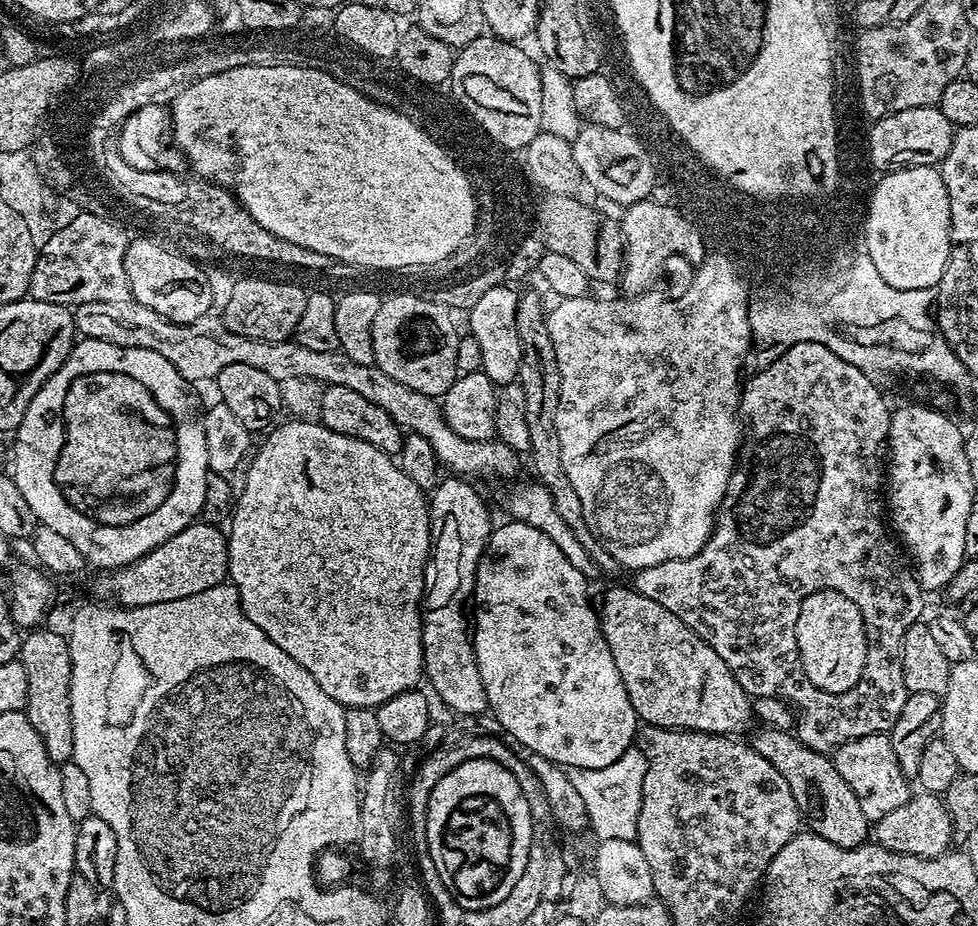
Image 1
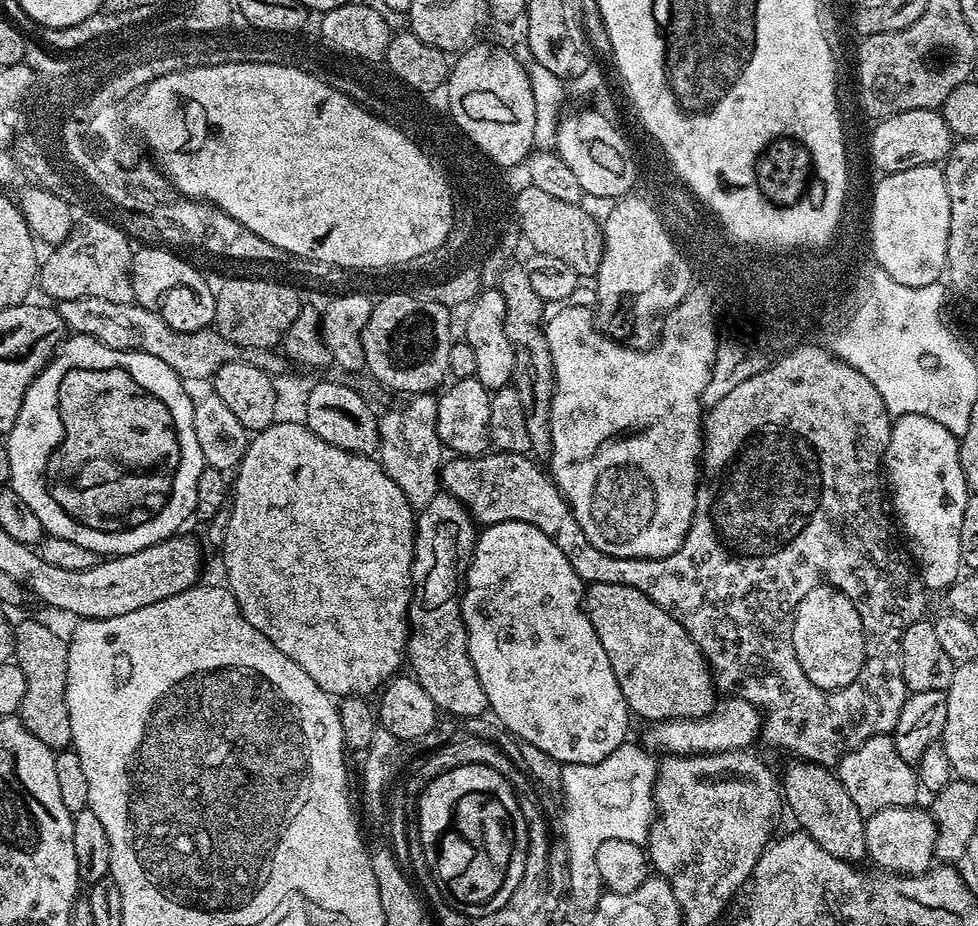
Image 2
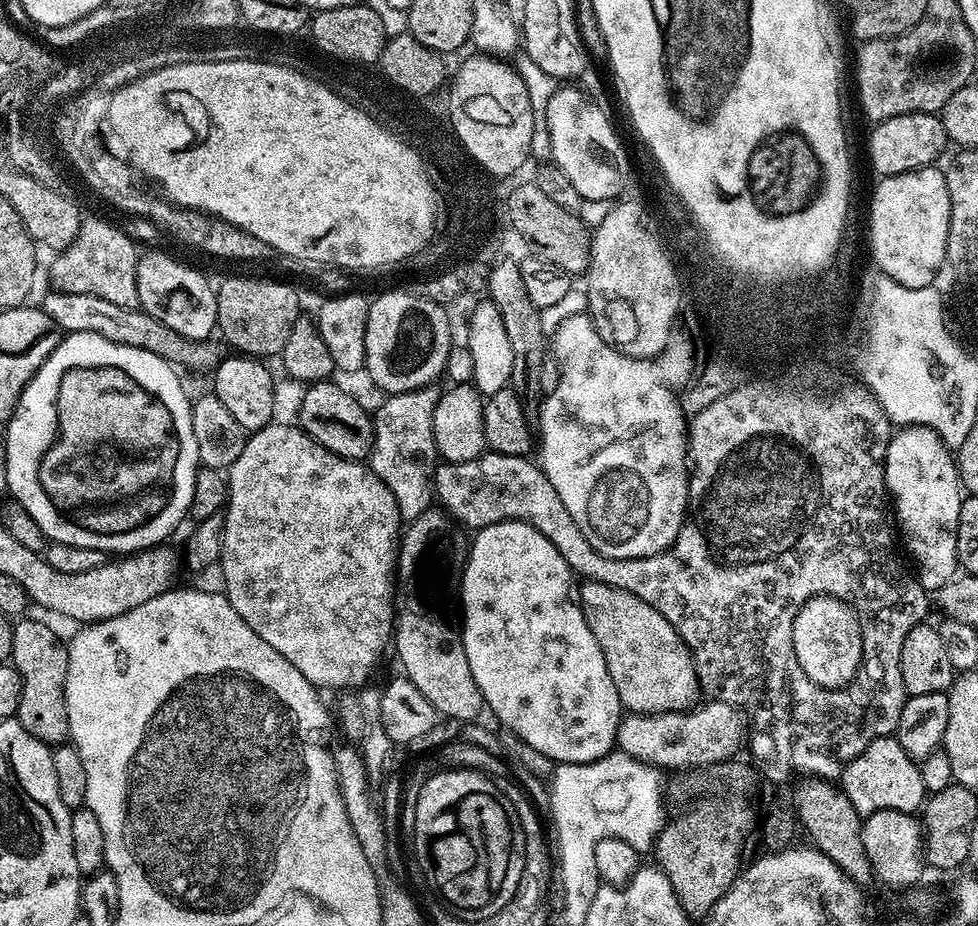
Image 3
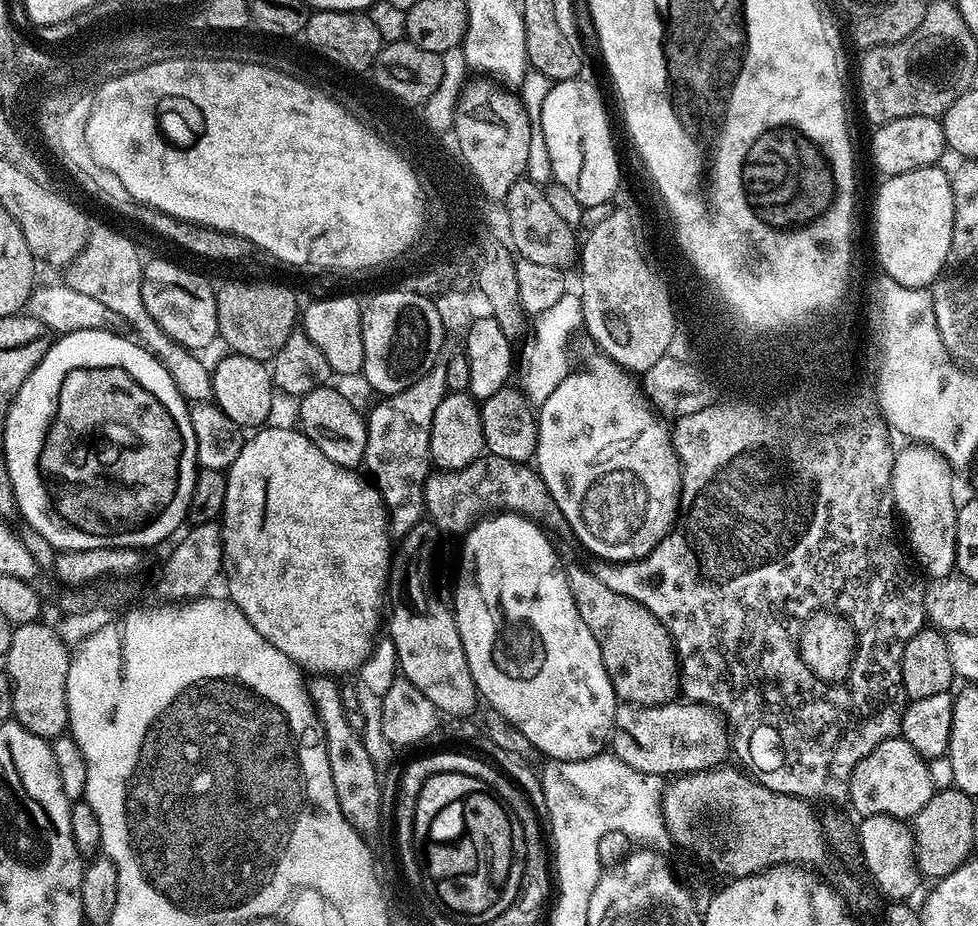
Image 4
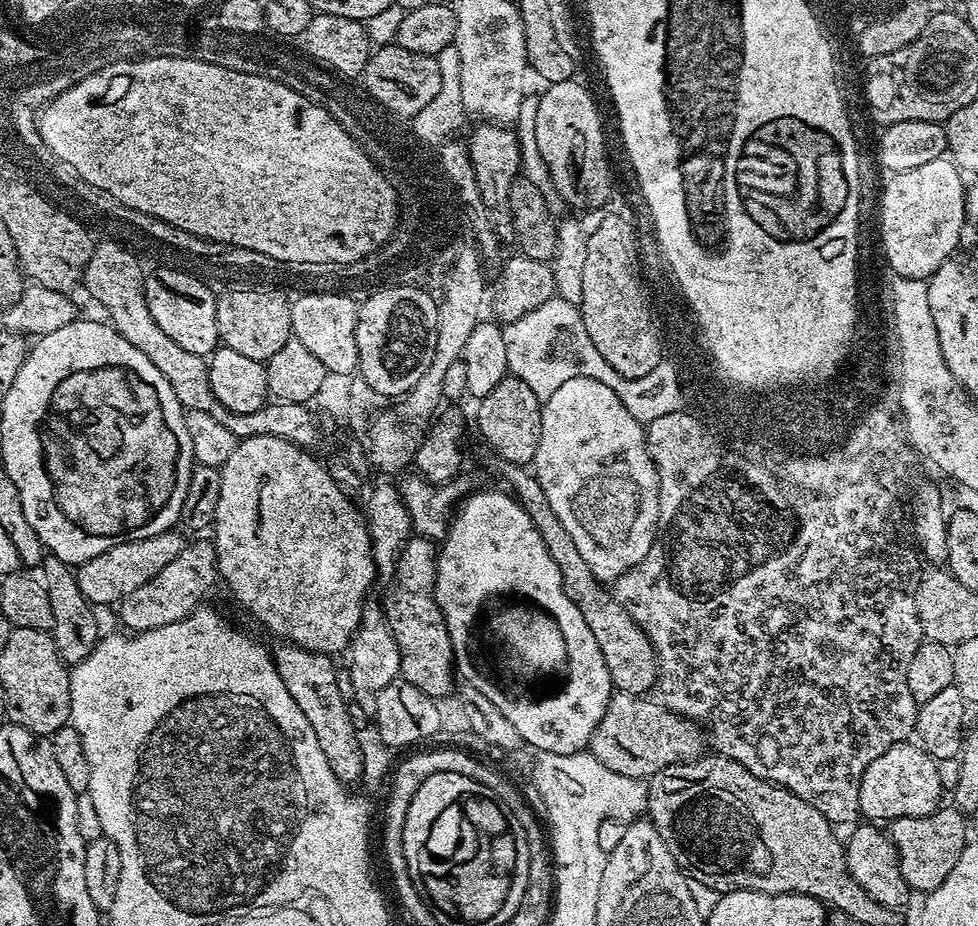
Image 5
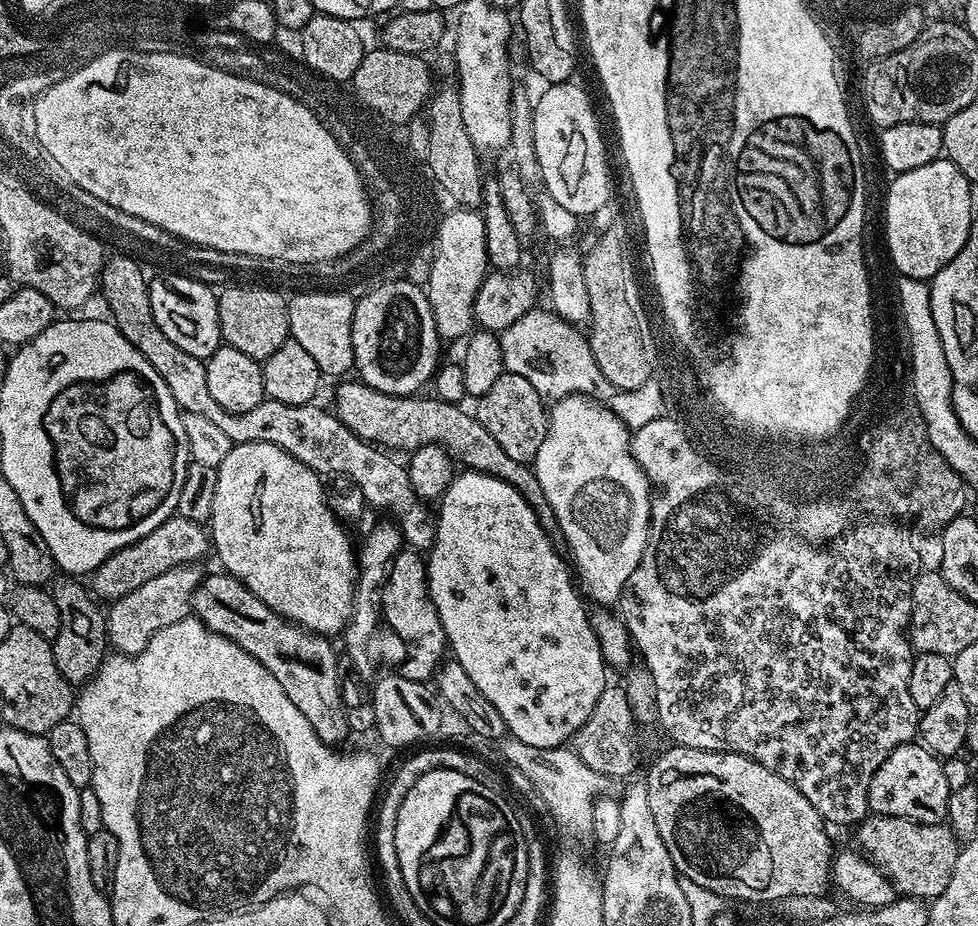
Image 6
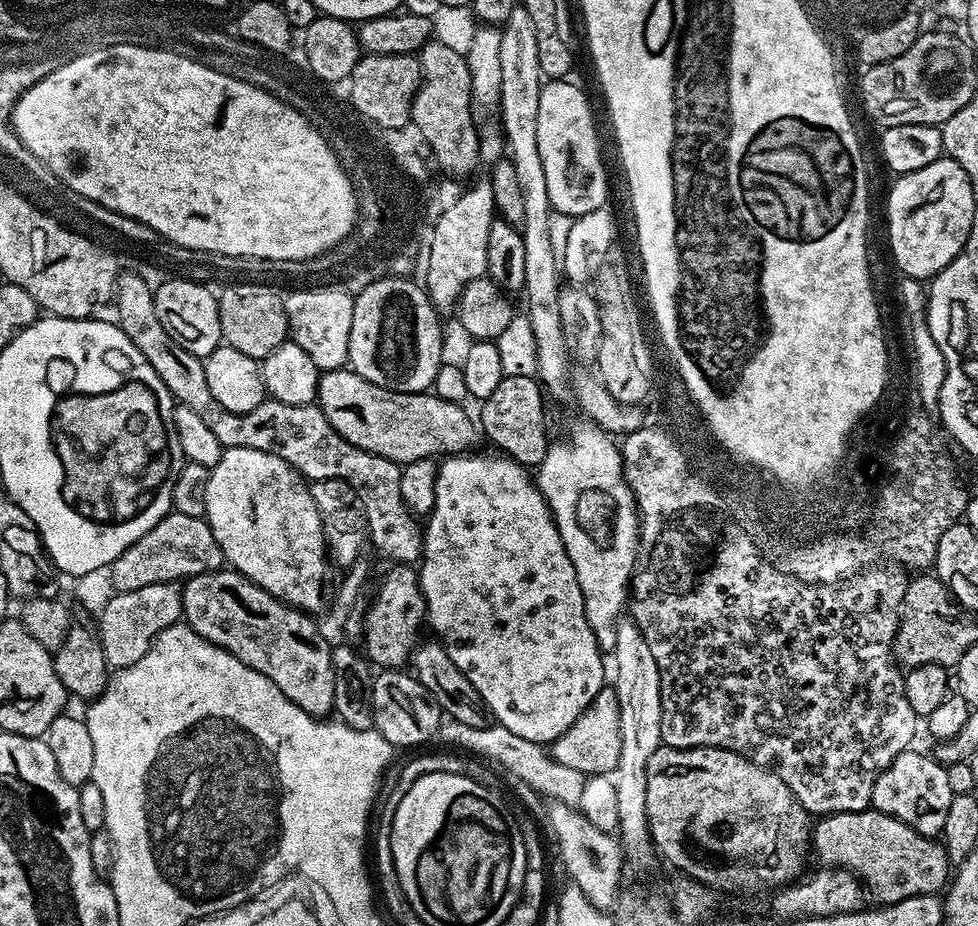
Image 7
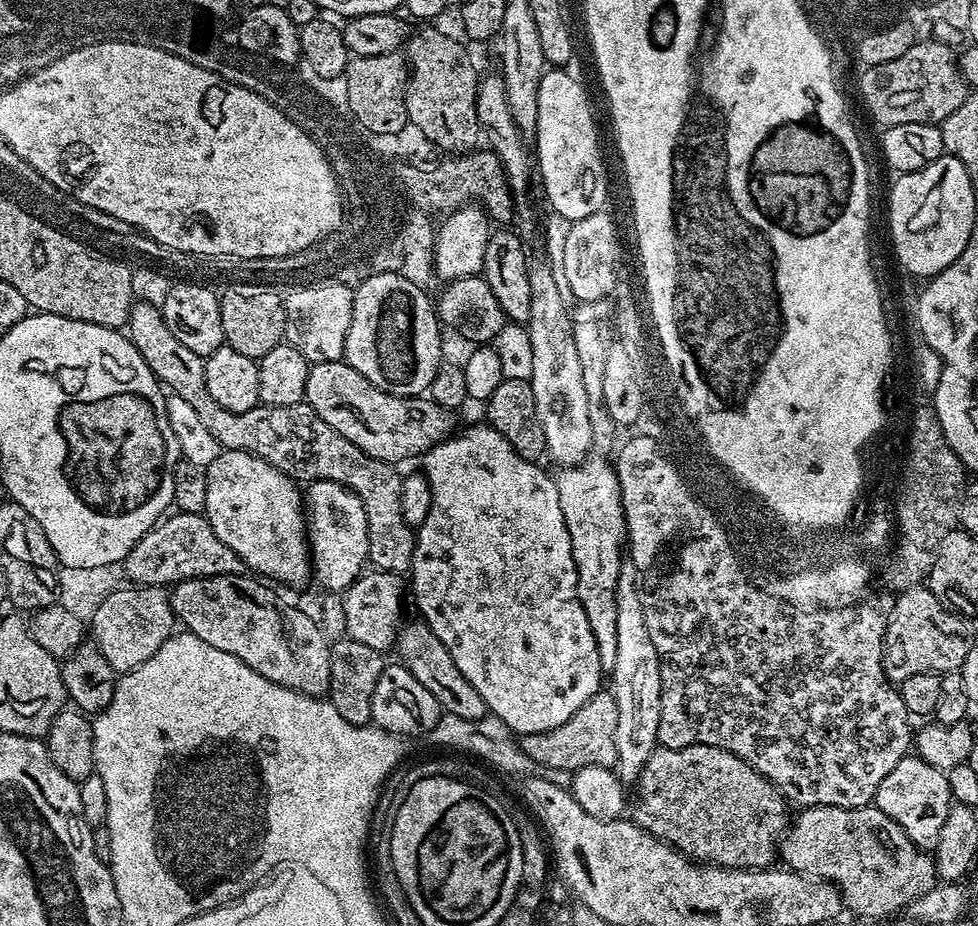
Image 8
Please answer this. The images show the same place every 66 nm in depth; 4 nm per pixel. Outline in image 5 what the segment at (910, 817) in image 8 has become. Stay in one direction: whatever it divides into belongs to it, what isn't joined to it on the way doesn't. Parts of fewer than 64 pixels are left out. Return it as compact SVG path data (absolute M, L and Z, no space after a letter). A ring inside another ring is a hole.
M905 742L890 746L886 754L878 754L862 774L858 790L860 816L868 822L891 822L907 816L925 816L941 807L942 789L936 761L926 755L919 743Z

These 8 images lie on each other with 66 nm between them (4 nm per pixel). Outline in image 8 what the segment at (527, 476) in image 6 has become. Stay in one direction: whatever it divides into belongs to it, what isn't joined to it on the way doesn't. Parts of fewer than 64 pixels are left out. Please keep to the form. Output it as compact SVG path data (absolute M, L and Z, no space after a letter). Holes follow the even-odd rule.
M344 360L311 365L306 378L306 403L342 438L354 442L370 458L378 458L393 466L403 460L423 457L435 444L441 444L453 435L453 413L435 404L433 400L418 396L399 396L376 388L354 366Z

